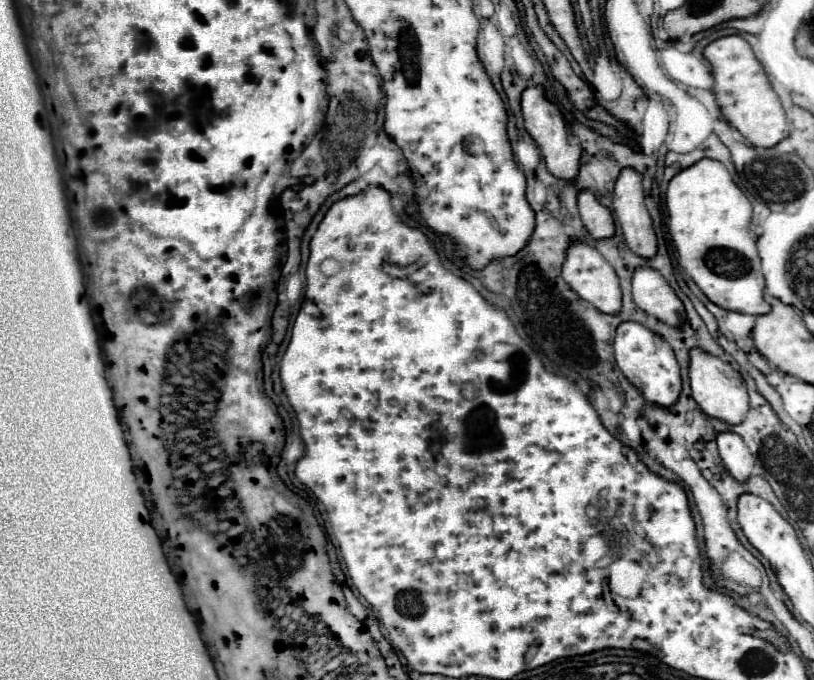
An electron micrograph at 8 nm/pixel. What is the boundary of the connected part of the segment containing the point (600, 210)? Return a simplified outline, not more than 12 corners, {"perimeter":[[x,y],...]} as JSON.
{"perimeter":[[589,190],[579,194],[579,214],[593,238],[615,234],[611,212]]}

